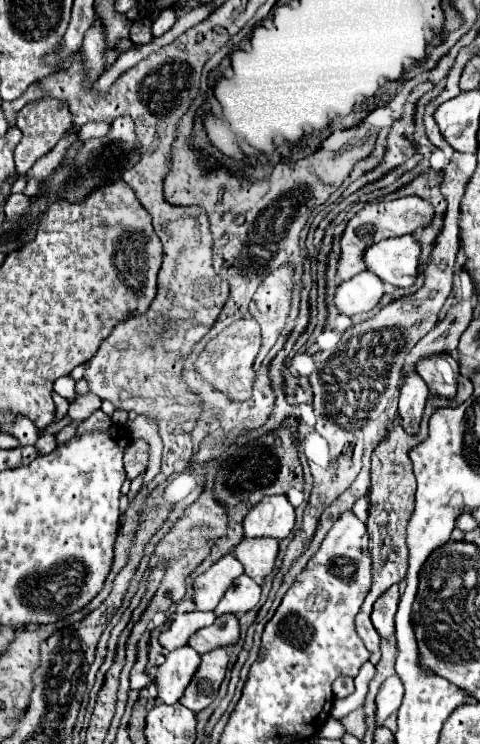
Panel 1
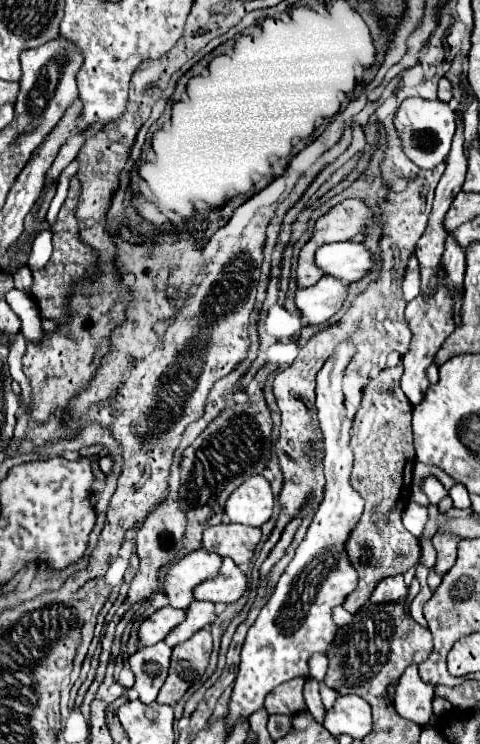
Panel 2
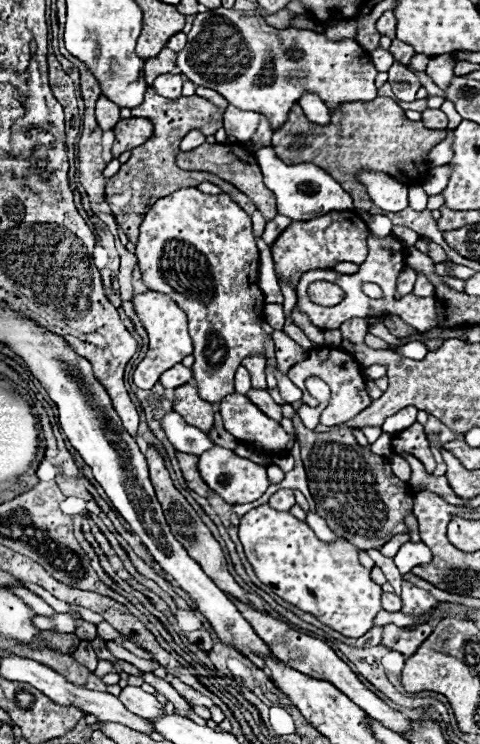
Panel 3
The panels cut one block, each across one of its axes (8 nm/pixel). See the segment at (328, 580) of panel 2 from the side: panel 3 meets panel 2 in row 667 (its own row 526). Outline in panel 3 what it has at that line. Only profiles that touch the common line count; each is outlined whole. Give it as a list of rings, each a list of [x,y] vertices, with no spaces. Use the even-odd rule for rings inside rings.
[[[268,504],[252,508],[248,514],[240,518],[240,542],[244,546],[244,552],[254,566],[258,578],[266,584],[276,588],[274,592],[284,598],[286,602],[298,606],[304,612],[314,614],[320,622],[328,624],[330,628],[338,630],[344,636],[360,638],[364,636],[372,626],[376,614],[382,610],[380,596],[382,588],[370,580],[370,570],[364,568],[358,560],[358,548],[352,546],[346,538],[338,536],[336,542],[328,544],[316,538],[316,534],[308,528],[306,522],[300,522],[290,512],[278,512],[270,508]]]

